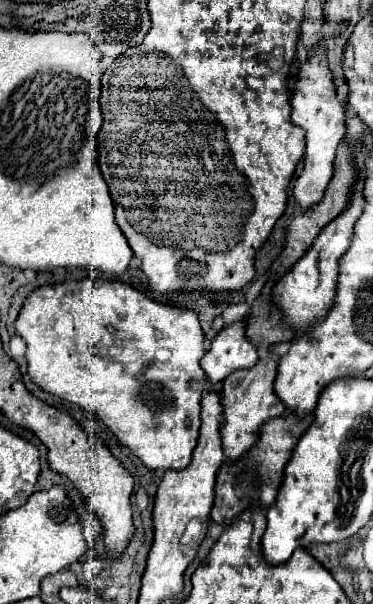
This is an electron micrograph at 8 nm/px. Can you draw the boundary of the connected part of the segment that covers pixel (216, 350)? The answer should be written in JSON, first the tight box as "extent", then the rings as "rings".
{"extent":[202,317,258,383],"rings":[[[246,317],[222,327],[222,331],[212,341],[210,349],[202,357],[202,369],[210,383],[222,383],[236,369],[252,367],[258,361],[256,347],[246,337]]]}

